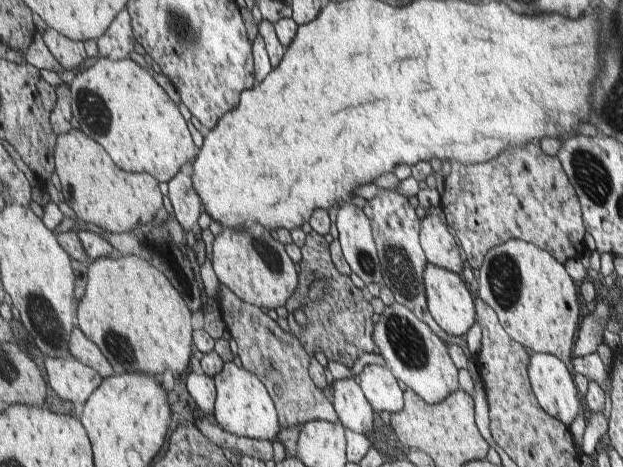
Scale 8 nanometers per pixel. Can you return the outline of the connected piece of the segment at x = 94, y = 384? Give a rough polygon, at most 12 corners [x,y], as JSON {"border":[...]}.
{"border":[[73,355],[46,356],[48,383],[64,401],[85,404],[99,372]]}

